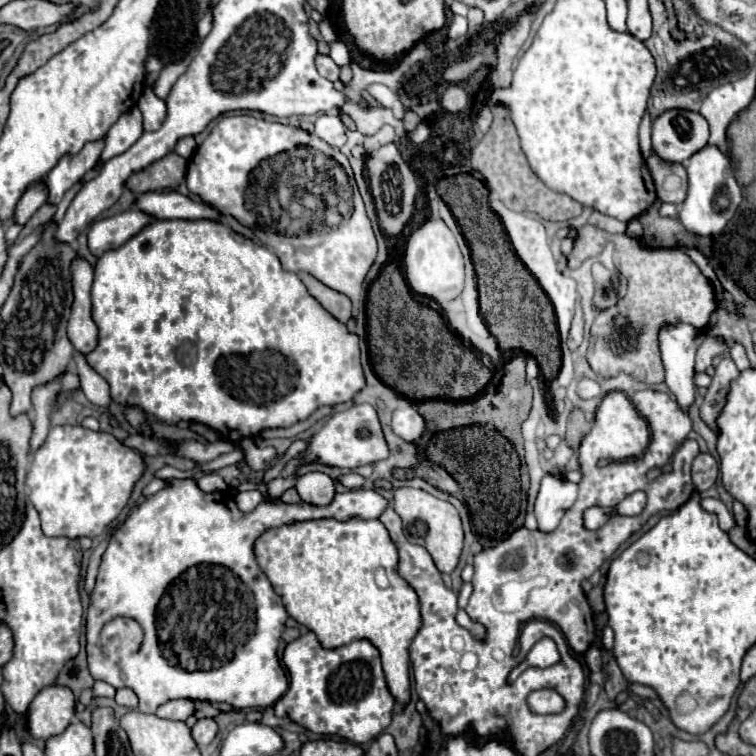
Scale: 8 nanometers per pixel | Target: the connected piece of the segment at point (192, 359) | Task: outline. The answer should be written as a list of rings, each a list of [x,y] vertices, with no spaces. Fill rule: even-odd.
[[[155,220],[133,236],[127,244],[115,250],[107,250],[95,264],[93,278],[93,322],[99,328],[99,344],[87,356],[89,366],[101,374],[111,386],[111,398],[119,404],[135,404],[155,418],[177,424],[179,420],[193,420],[211,426],[221,440],[239,444],[243,438],[253,438],[267,428],[287,428],[301,420],[307,420],[321,406],[335,406],[353,400],[357,392],[365,388],[365,374],[359,356],[359,336],[349,332],[343,322],[337,322],[303,286],[295,272],[283,270],[277,254],[267,246],[255,244],[233,232],[229,226],[211,220]]]

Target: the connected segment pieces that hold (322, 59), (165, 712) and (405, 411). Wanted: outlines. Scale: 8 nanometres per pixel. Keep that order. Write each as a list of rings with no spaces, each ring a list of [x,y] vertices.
[[[317,54],[317,60],[315,62],[317,62],[317,70],[319,70],[321,76],[325,76],[331,82],[335,82],[339,78],[339,66],[329,56]]]
[[[171,700],[157,710],[157,716],[167,720],[187,720],[191,714],[193,714],[191,700]]]
[[[413,406],[399,408],[393,412],[393,432],[405,442],[417,442],[425,434],[425,428],[425,418]]]

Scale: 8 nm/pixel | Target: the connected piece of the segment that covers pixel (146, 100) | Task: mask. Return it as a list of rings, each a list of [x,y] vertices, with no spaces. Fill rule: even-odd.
[[[145,88],[141,98],[139,98],[139,110],[143,114],[143,128],[147,132],[153,132],[153,130],[159,130],[165,116],[167,116],[167,110],[165,110],[165,100],[157,98],[153,94],[151,88]]]

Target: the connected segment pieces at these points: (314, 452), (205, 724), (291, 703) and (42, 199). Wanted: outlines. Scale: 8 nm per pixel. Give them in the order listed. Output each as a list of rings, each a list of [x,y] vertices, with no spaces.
[[[357,404],[351,406],[349,410],[343,412],[335,412],[331,416],[331,420],[317,432],[311,436],[311,444],[309,450],[299,454],[297,458],[289,460],[283,468],[283,474],[275,480],[271,480],[269,486],[269,494],[271,498],[279,498],[287,488],[291,488],[295,484],[295,478],[291,476],[295,468],[299,468],[303,462],[319,462],[319,464],[329,464],[329,466],[337,466],[337,468],[357,468],[357,466],[367,466],[367,464],[375,464],[379,460],[385,460],[389,456],[389,446],[385,442],[383,430],[381,430],[381,422],[377,418],[377,412],[371,404]]]
[[[201,718],[201,720],[197,720],[197,724],[191,728],[191,734],[193,734],[193,738],[195,738],[195,742],[197,742],[199,746],[211,744],[211,740],[217,736],[217,732],[219,732],[219,726],[217,726],[215,718]]]
[[[307,632],[299,636],[297,640],[289,642],[283,652],[283,664],[289,674],[289,688],[285,696],[281,696],[275,702],[275,716],[287,714],[293,722],[299,726],[315,732],[315,734],[327,734],[327,736],[339,736],[353,744],[365,744],[377,738],[393,720],[395,710],[395,698],[387,686],[383,664],[379,650],[369,640],[353,640],[347,646],[327,650],[321,646],[317,636],[313,632]]]
[[[45,180],[33,182],[33,186],[29,186],[29,190],[25,190],[25,194],[17,202],[17,208],[13,214],[15,224],[23,226],[37,212],[37,208],[47,202],[47,196],[49,194],[45,194]]]

